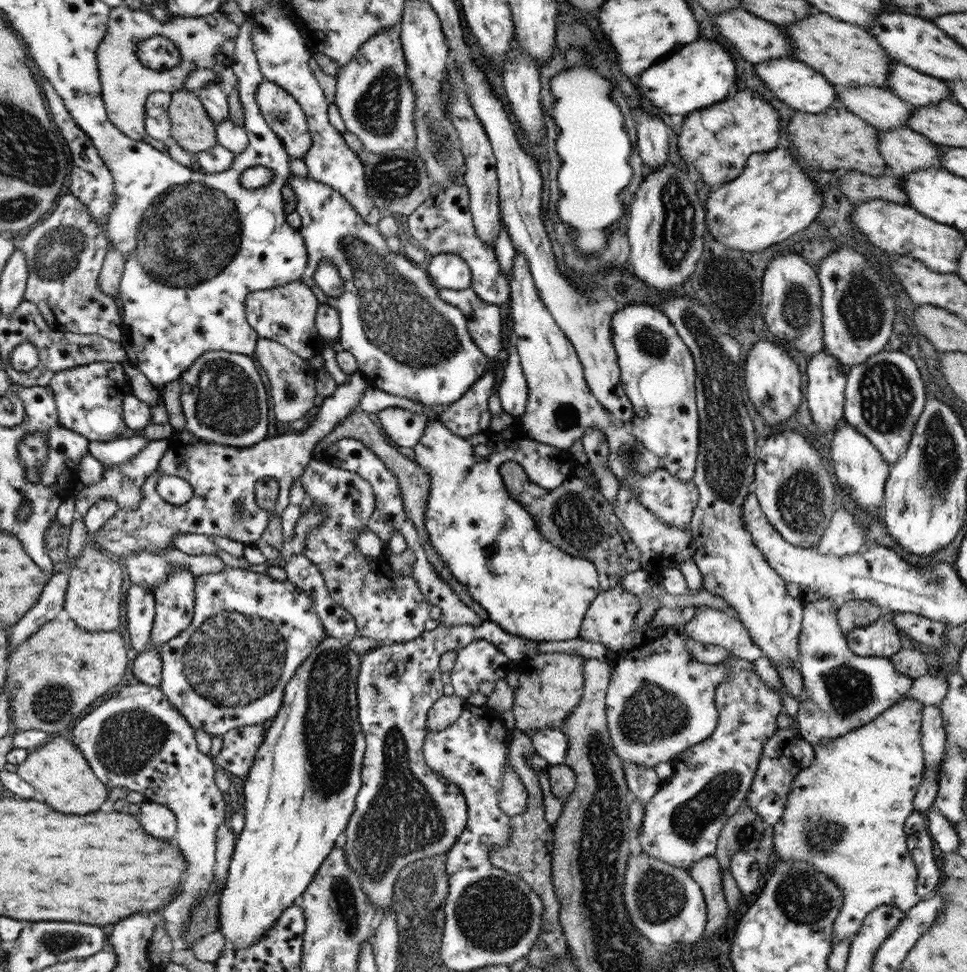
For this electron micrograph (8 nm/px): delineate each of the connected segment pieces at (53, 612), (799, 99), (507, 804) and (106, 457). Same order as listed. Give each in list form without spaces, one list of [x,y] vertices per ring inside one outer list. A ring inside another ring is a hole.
[[[53,574],[41,594],[40,600],[20,621],[11,629],[9,654],[33,635],[39,626],[56,619],[58,612],[62,612],[68,587],[69,574]]]
[[[774,58],[754,65],[756,74],[760,76],[762,82],[768,87],[768,90],[777,99],[795,111],[818,114],[826,112],[834,106],[838,106],[835,85],[829,80],[825,80],[825,76],[822,73],[817,73],[803,62],[797,61],[794,58]]]
[[[509,764],[502,773],[502,784],[498,795],[498,806],[509,817],[516,818],[527,807],[527,793],[515,770]]]
[[[143,435],[129,438],[118,438],[110,442],[96,442],[90,440],[89,454],[94,456],[105,469],[114,465],[122,465],[138,455],[138,452],[145,450],[151,440]]]

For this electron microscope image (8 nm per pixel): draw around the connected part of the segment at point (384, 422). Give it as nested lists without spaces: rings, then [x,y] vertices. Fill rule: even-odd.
[[[384,408],[376,413],[375,419],[391,440],[400,447],[414,448],[423,437],[430,419],[406,408]]]

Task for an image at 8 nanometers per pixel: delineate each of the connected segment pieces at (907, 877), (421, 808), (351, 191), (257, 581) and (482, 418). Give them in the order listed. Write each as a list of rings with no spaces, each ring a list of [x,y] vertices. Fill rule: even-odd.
[[[900,699],[893,704],[888,710],[885,710],[880,716],[871,720],[868,724],[850,731],[844,736],[839,736],[831,740],[828,744],[812,744],[815,750],[815,757],[809,770],[800,770],[795,774],[795,779],[789,794],[785,813],[780,820],[773,825],[774,830],[774,855],[772,862],[785,861],[786,859],[798,859],[808,861],[819,873],[824,873],[830,877],[843,892],[844,903],[840,909],[837,919],[832,927],[832,946],[836,946],[840,940],[854,940],[858,936],[858,931],[862,928],[862,921],[878,906],[894,905],[905,913],[914,908],[921,898],[917,893],[918,869],[916,863],[907,847],[907,838],[905,833],[906,819],[914,812],[913,800],[923,780],[925,772],[924,751],[921,745],[922,711],[925,706],[912,699]]]
[[[486,619],[483,621],[483,623],[480,626],[470,626],[470,625],[450,625],[447,627],[445,624],[440,623],[436,628],[433,630],[425,631],[424,633],[421,634],[420,637],[416,637],[414,640],[408,641],[408,642],[403,642],[403,643],[385,643],[380,645],[379,647],[376,647],[375,649],[372,649],[366,654],[364,654],[364,657],[362,655],[361,657],[361,668],[359,671],[359,677],[357,678],[357,701],[359,702],[359,714],[360,714],[360,723],[361,723],[361,730],[365,733],[365,742],[368,744],[368,747],[366,748],[366,757],[365,761],[362,762],[362,767],[363,769],[361,770],[361,778],[362,778],[362,785],[361,785],[361,790],[358,793],[358,796],[356,798],[356,808],[354,809],[354,812],[352,816],[350,817],[349,824],[345,828],[345,833],[346,833],[346,843],[343,846],[343,849],[345,850],[345,857],[348,858],[348,863],[349,867],[354,871],[354,874],[358,875],[358,878],[361,879],[361,887],[362,890],[365,891],[366,894],[368,894],[369,901],[373,902],[374,906],[377,906],[379,909],[379,914],[382,913],[382,910],[386,910],[386,908],[390,908],[390,906],[396,906],[396,902],[398,902],[398,898],[402,896],[402,892],[404,892],[404,880],[402,880],[402,869],[406,870],[406,866],[410,865],[411,862],[421,860],[421,858],[426,858],[427,856],[437,856],[437,854],[447,854],[451,848],[453,848],[453,845],[455,842],[457,842],[457,839],[461,834],[463,833],[463,830],[465,830],[465,826],[467,826],[467,821],[468,821],[468,804],[465,802],[465,797],[464,794],[462,794],[462,790],[460,790],[459,786],[456,786],[454,784],[450,784],[446,778],[444,778],[440,773],[437,773],[432,767],[428,766],[426,764],[426,759],[424,755],[424,744],[426,741],[426,712],[430,710],[430,706],[432,706],[436,700],[440,698],[440,696],[444,696],[442,694],[442,680],[440,680],[440,669],[441,666],[438,666],[438,660],[441,660],[441,657],[443,654],[446,652],[450,652],[451,650],[454,651],[459,651],[465,648],[465,646],[468,646],[471,642],[474,642],[475,640],[478,639],[484,639],[487,641],[490,641],[491,643],[494,643],[508,658],[510,658],[512,661],[516,662],[517,665],[519,665],[522,660],[525,661],[526,658],[528,657],[534,657],[536,654],[539,653],[544,653],[544,652],[567,652],[568,654],[577,654],[578,656],[583,656],[585,659],[598,659],[598,660],[603,660],[603,661],[608,661],[608,652],[607,648],[605,646],[602,646],[599,642],[590,642],[587,640],[584,640],[582,637],[578,638],[573,638],[573,639],[568,639],[568,640],[563,640],[563,641],[548,641],[548,642],[534,642],[531,640],[526,640],[525,638],[520,638],[519,636],[514,636],[513,634],[510,634],[509,632],[506,632],[504,629],[501,629],[495,622],[492,622],[490,619]],[[396,878],[398,878],[398,890],[394,890],[394,904],[392,904],[392,886],[394,886],[394,882],[396,882]]]
[[[320,98],[320,100],[324,104],[324,110],[320,110],[320,108],[314,110],[314,114],[310,114],[310,120],[308,120],[309,130],[313,136],[312,146],[303,158],[308,168],[308,177],[333,187],[344,199],[350,202],[350,205],[368,225],[376,227],[383,212],[374,204],[372,197],[369,195],[366,186],[364,163],[357,153],[346,145],[344,137],[342,137],[343,134],[339,133],[336,127],[330,124],[326,115],[326,99]]]
[[[226,567],[217,573],[197,576],[194,587],[193,622],[184,632],[159,646],[162,658],[161,691],[193,724],[195,732],[204,730],[210,738],[221,738],[231,729],[269,723],[281,710],[285,686],[324,640],[325,628],[314,612],[314,600],[290,580],[272,580],[267,573]]]
[[[496,372],[485,373],[470,387],[458,401],[450,406],[438,409],[439,420],[461,438],[475,436],[483,430],[489,430],[492,414],[489,411],[489,398],[494,392]]]

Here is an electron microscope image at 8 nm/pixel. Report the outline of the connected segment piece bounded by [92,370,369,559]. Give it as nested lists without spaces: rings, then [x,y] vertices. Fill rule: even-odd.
[[[358,370],[348,376],[347,382],[339,384],[332,396],[326,397],[320,406],[316,420],[301,432],[287,432],[270,437],[252,447],[238,448],[208,441],[183,444],[180,448],[168,448],[154,474],[145,478],[142,485],[142,499],[137,511],[122,511],[110,518],[106,525],[92,535],[95,544],[115,556],[116,559],[140,551],[162,552],[173,548],[173,538],[179,534],[202,534],[230,538],[244,545],[261,542],[264,531],[270,523],[270,515],[281,517],[291,503],[290,490],[293,483],[304,473],[310,461],[314,460],[313,450],[317,442],[328,436],[354,411],[369,387],[366,377]],[[162,475],[177,476],[192,486],[194,496],[182,505],[164,501],[156,486]],[[260,478],[274,478],[280,484],[280,495],[273,511],[262,510],[252,504],[252,492]]]

